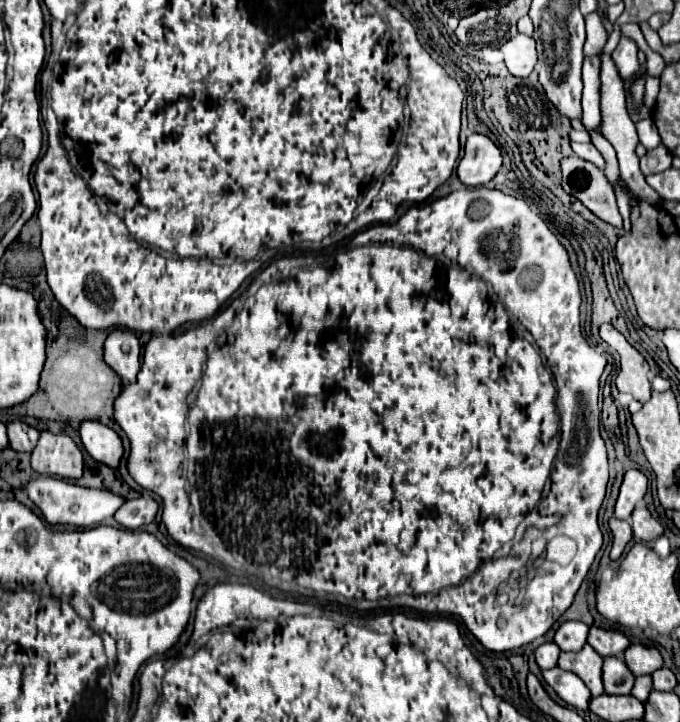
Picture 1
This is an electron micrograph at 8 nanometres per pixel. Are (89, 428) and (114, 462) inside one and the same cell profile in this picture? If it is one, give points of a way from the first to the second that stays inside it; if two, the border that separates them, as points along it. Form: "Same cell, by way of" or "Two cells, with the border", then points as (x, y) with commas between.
Same cell, by way of (107, 442)

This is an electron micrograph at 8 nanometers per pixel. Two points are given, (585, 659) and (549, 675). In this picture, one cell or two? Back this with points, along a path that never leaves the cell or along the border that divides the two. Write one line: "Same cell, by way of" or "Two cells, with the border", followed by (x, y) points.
Two cells, with the border (558, 665), (562, 670), (573, 672), (576, 676), (579, 676), (590, 689), (593, 697)

